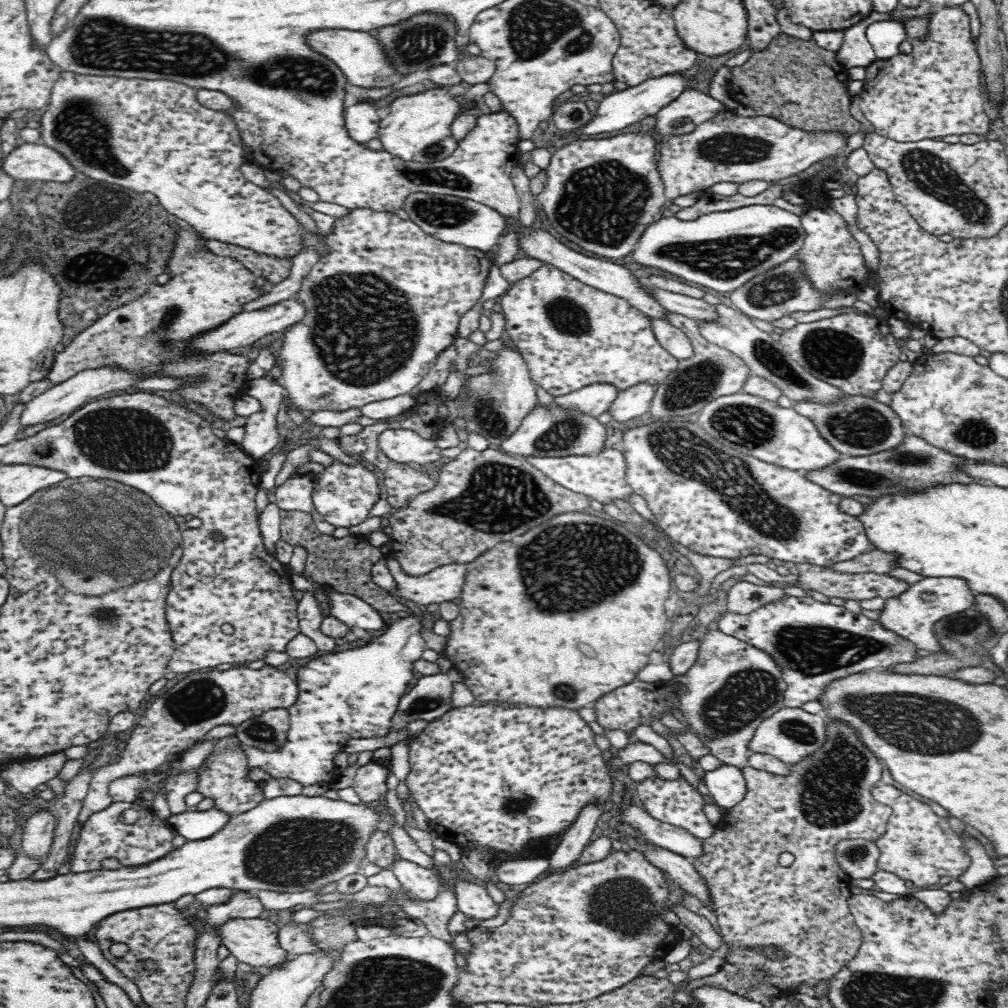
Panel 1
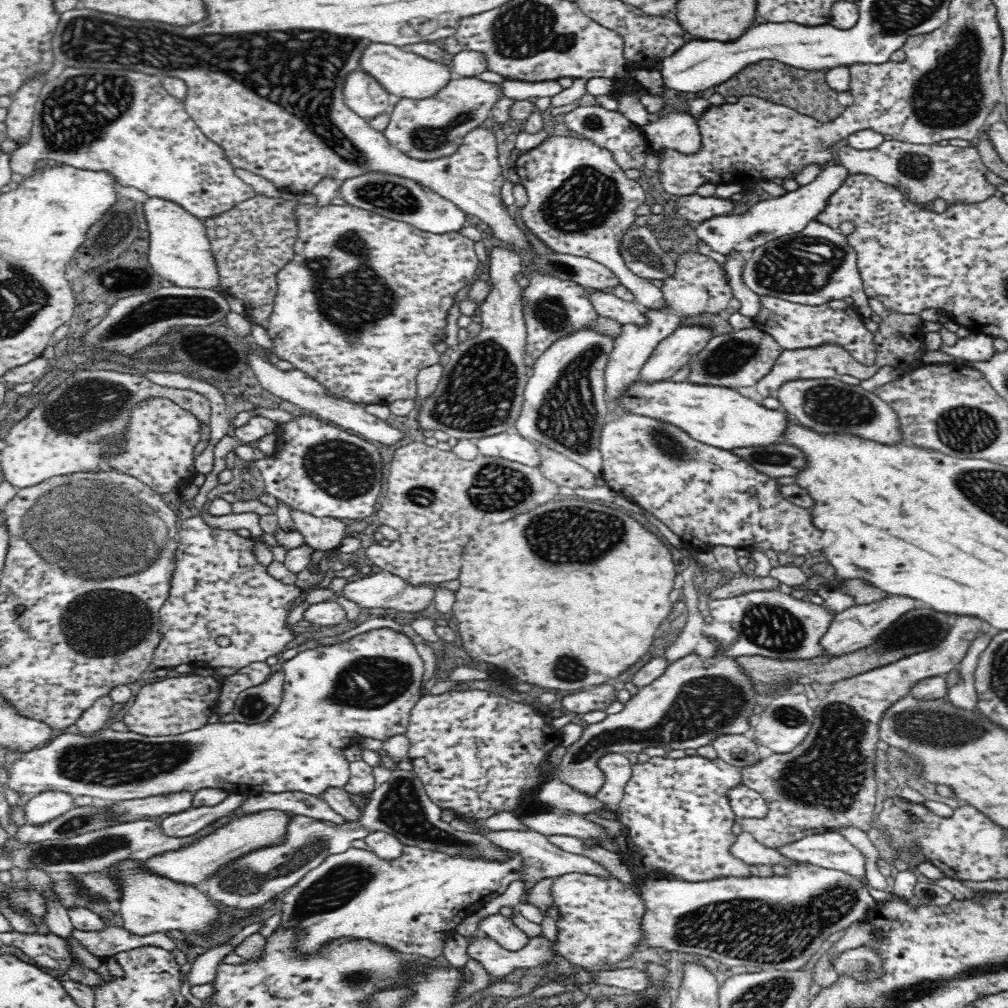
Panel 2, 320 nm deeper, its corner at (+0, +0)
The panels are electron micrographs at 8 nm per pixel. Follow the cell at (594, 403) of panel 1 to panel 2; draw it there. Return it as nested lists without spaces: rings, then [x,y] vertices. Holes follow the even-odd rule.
[[[687,250],[678,254],[678,258],[674,260],[676,270],[672,270],[672,274],[668,278],[664,278],[662,285],[658,287],[664,295],[664,306],[660,308],[645,308],[644,324],[621,324],[620,334],[615,338],[614,349],[606,364],[606,398],[618,399],[624,390],[631,386],[635,381],[639,380],[639,376],[644,368],[644,364],[653,356],[656,347],[678,328],[688,317],[695,317],[704,313],[720,313],[726,310],[728,300],[733,297],[732,287],[729,285],[729,279],[725,272],[724,265],[720,265],[715,259],[704,254]]]

